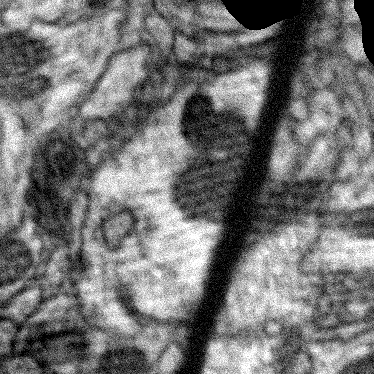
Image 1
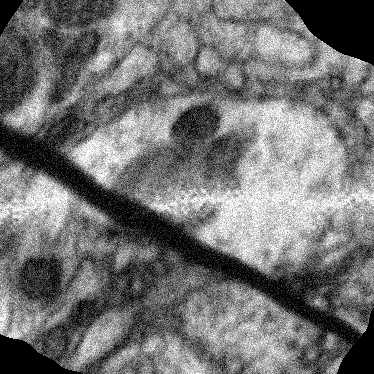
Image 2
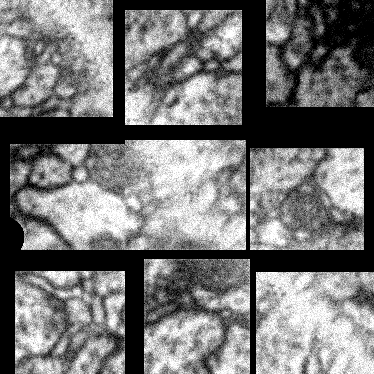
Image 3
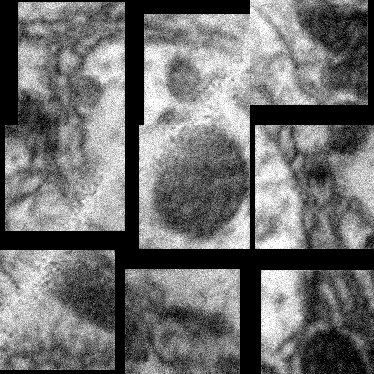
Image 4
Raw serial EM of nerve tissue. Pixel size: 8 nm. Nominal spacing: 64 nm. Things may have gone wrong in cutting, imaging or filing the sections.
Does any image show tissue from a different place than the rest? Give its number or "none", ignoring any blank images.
3

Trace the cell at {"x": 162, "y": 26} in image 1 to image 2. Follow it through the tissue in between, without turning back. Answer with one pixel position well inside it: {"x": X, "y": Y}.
{"x": 183, "y": 46}

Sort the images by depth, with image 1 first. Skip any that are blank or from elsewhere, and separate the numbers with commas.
1, 2, 4

